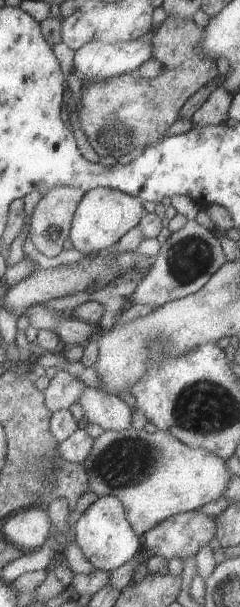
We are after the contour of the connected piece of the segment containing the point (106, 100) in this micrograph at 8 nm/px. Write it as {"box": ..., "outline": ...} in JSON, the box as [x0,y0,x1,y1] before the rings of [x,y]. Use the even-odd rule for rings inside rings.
{"box":[78,16,220,159],"outline":[[[168,16],[160,25],[159,32],[153,39],[153,56],[165,66],[165,71],[161,75],[147,79],[138,72],[134,72],[110,77],[103,81],[94,81],[83,86],[81,90],[82,106],[78,111],[82,130],[100,156],[115,156],[119,159],[126,154],[138,155],[143,152],[148,144],[162,138],[172,128],[172,124],[176,124],[176,121],[181,118],[181,110],[197,92],[220,76],[217,62],[202,48],[204,40],[205,28],[200,26],[194,17]]]}

